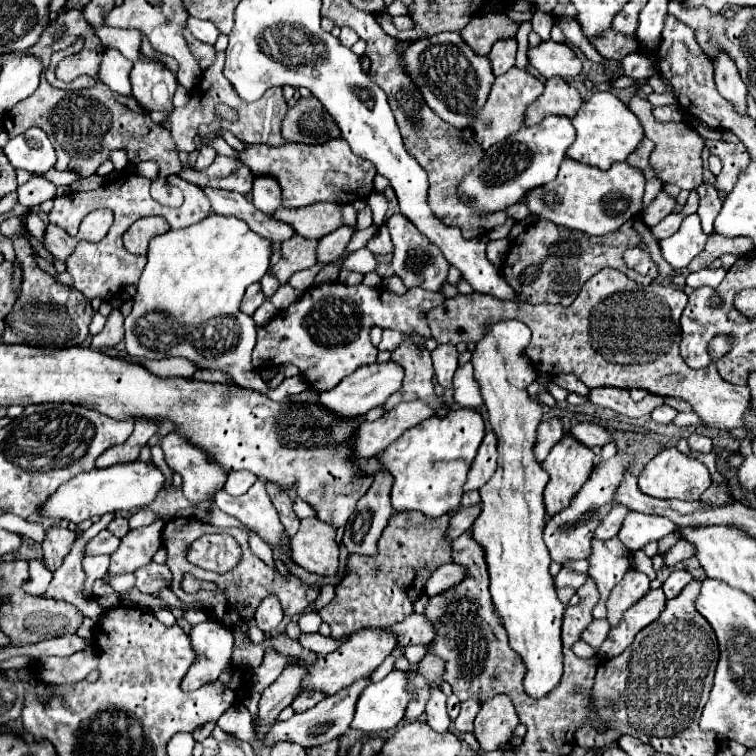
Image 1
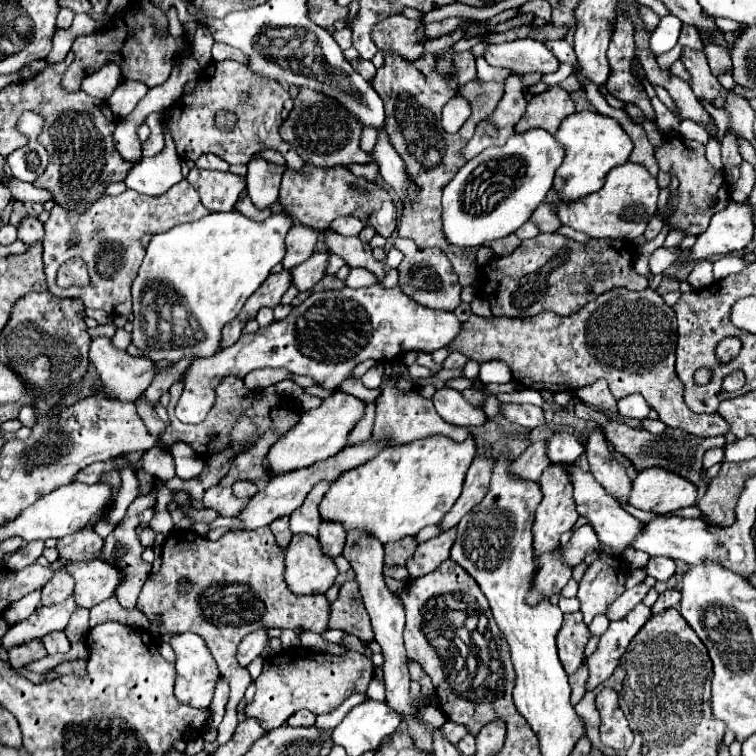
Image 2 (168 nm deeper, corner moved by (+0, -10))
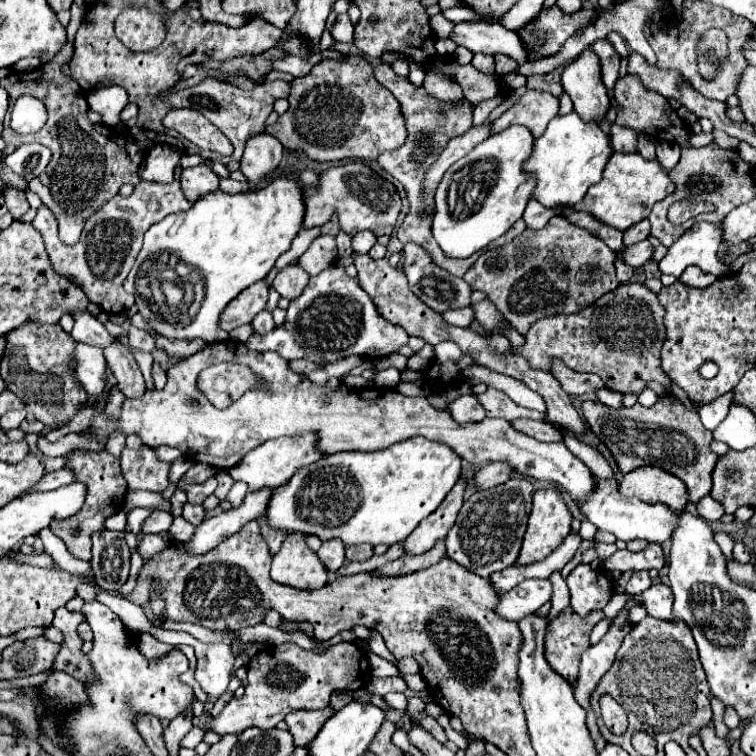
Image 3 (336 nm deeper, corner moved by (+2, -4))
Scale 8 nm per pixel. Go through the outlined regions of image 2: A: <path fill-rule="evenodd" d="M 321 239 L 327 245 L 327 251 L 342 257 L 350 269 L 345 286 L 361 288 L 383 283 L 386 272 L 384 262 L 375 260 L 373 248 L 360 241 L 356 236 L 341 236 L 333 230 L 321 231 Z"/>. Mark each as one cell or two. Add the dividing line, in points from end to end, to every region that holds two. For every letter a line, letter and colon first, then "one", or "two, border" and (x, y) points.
A: two, border (351, 268), (363, 267), (367, 269), (375, 277), (377, 283)

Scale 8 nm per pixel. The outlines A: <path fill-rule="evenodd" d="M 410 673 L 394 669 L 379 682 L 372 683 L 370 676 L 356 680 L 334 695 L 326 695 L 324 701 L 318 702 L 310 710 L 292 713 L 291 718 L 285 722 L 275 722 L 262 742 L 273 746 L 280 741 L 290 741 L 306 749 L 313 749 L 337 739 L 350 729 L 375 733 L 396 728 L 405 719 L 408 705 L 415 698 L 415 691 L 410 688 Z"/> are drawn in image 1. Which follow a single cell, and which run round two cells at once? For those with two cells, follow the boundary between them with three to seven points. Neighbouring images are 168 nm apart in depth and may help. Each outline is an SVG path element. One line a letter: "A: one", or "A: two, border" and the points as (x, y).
A: two, border (373, 683), (370, 683), (357, 698), (354, 715), (350, 722), (351, 728)

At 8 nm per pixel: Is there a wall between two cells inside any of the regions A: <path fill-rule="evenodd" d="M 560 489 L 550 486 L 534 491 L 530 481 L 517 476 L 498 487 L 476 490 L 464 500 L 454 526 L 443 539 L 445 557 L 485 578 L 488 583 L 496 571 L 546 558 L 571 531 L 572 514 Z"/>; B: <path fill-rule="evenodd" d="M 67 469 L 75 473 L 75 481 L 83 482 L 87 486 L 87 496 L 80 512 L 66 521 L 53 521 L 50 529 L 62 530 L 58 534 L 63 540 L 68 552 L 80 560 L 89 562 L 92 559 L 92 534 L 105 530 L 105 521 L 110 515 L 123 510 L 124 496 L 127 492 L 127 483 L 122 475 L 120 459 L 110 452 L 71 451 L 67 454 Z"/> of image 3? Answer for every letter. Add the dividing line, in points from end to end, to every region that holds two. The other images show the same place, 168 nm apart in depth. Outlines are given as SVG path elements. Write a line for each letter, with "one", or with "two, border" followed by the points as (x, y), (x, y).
A: two, border (535, 491), (532, 494), (531, 510), (521, 548), (515, 561), (516, 563)
B: one

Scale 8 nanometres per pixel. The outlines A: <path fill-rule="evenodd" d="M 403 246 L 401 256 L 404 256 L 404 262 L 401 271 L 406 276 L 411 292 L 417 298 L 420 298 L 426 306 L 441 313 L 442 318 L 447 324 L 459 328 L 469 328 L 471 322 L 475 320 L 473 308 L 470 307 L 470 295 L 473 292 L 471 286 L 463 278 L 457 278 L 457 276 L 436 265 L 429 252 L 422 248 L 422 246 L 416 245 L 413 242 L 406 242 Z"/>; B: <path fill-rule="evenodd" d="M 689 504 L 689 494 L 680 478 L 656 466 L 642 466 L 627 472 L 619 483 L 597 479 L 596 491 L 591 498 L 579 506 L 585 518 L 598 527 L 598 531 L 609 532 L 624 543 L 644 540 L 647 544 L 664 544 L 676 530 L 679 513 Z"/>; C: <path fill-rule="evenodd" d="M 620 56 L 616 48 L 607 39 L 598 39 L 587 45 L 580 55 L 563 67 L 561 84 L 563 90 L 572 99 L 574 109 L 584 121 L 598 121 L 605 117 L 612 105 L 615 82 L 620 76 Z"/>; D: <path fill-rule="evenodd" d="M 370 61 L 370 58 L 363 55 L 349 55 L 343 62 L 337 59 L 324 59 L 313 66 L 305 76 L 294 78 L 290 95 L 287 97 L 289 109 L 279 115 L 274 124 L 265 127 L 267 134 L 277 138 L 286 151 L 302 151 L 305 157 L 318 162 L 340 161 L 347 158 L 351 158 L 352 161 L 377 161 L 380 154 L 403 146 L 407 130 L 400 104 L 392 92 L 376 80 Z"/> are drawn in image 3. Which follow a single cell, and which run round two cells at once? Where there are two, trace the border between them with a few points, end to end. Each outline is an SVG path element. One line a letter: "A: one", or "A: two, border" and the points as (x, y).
A: two, border (469, 307), (451, 308), (440, 312)
B: two, border (618, 485), (618, 490), (625, 496), (634, 496), (644, 502), (661, 502), (678, 513)
C: two, border (591, 45), (591, 49), (600, 60), (601, 80), (611, 96)
D: one

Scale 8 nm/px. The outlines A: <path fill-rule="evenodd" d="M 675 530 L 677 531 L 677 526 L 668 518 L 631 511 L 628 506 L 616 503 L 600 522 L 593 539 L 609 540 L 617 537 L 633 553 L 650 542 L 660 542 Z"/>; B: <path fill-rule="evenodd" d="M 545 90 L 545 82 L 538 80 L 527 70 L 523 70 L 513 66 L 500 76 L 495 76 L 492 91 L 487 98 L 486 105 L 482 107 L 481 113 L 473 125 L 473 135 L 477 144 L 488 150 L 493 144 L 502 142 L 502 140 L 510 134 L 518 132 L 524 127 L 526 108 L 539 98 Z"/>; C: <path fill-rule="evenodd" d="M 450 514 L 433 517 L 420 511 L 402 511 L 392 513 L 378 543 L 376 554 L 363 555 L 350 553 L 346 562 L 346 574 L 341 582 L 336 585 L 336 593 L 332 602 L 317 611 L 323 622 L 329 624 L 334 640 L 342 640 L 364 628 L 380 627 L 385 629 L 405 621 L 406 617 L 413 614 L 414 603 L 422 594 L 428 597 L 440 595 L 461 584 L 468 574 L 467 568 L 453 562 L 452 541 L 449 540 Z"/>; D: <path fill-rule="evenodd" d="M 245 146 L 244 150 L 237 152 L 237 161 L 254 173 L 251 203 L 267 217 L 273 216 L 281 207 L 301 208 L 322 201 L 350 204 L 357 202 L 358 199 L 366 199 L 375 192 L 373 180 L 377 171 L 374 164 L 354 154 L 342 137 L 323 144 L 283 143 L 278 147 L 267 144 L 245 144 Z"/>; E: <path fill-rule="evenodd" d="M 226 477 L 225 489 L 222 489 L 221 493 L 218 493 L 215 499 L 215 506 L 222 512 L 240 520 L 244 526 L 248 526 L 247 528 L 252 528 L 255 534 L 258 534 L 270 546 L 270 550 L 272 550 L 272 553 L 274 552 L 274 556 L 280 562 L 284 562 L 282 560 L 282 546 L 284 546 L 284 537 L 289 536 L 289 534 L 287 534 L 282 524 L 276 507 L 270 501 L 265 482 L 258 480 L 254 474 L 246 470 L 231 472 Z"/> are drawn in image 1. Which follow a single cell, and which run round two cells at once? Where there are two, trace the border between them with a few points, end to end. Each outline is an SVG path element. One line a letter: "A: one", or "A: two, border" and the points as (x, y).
A: two, border (630, 510), (622, 523), (617, 536)
B: one
C: two, border (452, 561), (442, 563), (427, 578), (423, 588), (425, 592)
D: two, border (255, 177), (268, 174), (276, 180), (280, 188), (282, 206)
E: two, border (256, 478), (244, 493), (237, 496), (224, 491)

